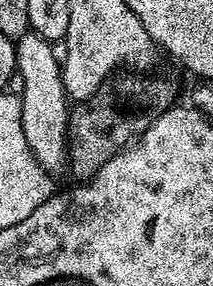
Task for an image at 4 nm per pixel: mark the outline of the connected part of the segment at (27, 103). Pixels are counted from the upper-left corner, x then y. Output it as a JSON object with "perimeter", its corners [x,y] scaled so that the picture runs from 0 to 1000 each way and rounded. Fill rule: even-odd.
{"perimeter":[[[150,115],[113,122],[103,136],[75,140],[80,241],[75,252],[108,262],[113,315],[99,336],[99,420],[108,423],[108,479],[127,479],[127,507],[146,535],[183,563],[183,577],[235,605],[300,587],[315,570],[315,531],[333,483],[333,350],[305,329],[296,269],[286,266],[286,220],[258,213],[239,185],[239,147],[192,133],[188,122]]]}

